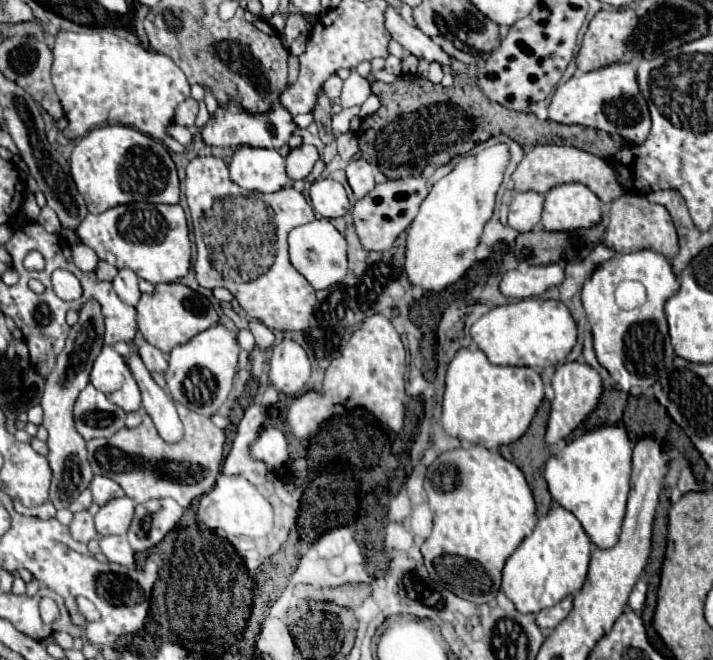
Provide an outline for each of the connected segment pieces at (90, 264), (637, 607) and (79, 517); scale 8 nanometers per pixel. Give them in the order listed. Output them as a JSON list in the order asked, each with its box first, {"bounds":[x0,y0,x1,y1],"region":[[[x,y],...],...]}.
[{"bounds":[71,243,99,269],"region":[[[77,243],[71,247],[73,251],[73,261],[79,269],[95,269],[97,267],[97,261],[99,257],[95,255],[95,251],[83,243]]]},{"bounds":[629,579,647,613],"region":[[[643,579],[637,581],[637,585],[633,587],[631,595],[629,595],[629,607],[639,613],[643,609],[643,603],[645,603],[645,593],[647,593],[647,583]]]},{"bounds":[69,511,97,543],"region":[[[89,511],[75,513],[69,529],[71,529],[73,539],[77,539],[81,543],[87,543],[87,541],[97,537],[97,531],[95,531],[95,525],[93,525],[93,515]]]}]

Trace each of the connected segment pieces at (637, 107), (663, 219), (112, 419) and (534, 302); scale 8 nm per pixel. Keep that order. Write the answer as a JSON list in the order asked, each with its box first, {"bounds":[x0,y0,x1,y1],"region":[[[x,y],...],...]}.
[{"bounds":[549,61,651,145],"region":[[[631,61],[611,63],[587,73],[575,73],[567,83],[557,87],[549,107],[549,119],[557,123],[577,123],[615,133],[631,145],[641,145],[651,131],[647,101],[639,89],[637,71]]]},{"bounds":[607,193,679,259],"region":[[[625,193],[623,197],[615,199],[609,207],[607,247],[611,247],[613,251],[619,251],[619,253],[639,251],[639,249],[649,249],[651,247],[653,251],[659,251],[659,253],[667,255],[667,259],[675,257],[677,251],[679,251],[675,225],[671,221],[669,211],[663,205],[651,203],[645,195],[631,195],[631,193]]]},{"bounds":[75,383,127,439],"region":[[[91,383],[81,391],[75,403],[75,425],[85,439],[111,437],[115,431],[125,427],[127,413],[111,403]]]},{"bounds":[471,297,577,369],"region":[[[529,297],[517,303],[493,307],[471,327],[471,337],[495,365],[525,365],[543,369],[567,359],[577,341],[577,327],[563,301]]]}]

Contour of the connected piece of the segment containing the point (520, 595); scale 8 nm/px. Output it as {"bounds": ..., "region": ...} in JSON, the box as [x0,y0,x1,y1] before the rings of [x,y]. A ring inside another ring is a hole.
{"bounds":[501,501,591,613],"region":[[[553,501],[549,513],[539,519],[533,533],[523,539],[517,551],[507,559],[501,589],[523,613],[539,613],[543,607],[559,603],[563,597],[577,593],[585,579],[591,557],[591,539],[579,519]]]}

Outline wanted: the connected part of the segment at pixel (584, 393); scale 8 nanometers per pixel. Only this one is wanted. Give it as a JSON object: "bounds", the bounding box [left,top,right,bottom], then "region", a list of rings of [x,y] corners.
{"bounds":[545,363,603,445],"region":[[[563,363],[555,369],[555,375],[551,379],[551,385],[555,389],[555,399],[551,401],[551,413],[549,413],[549,423],[547,423],[547,433],[545,433],[545,443],[553,445],[559,439],[567,437],[597,405],[603,387],[601,387],[601,377],[599,373],[585,365],[585,363]]]}

